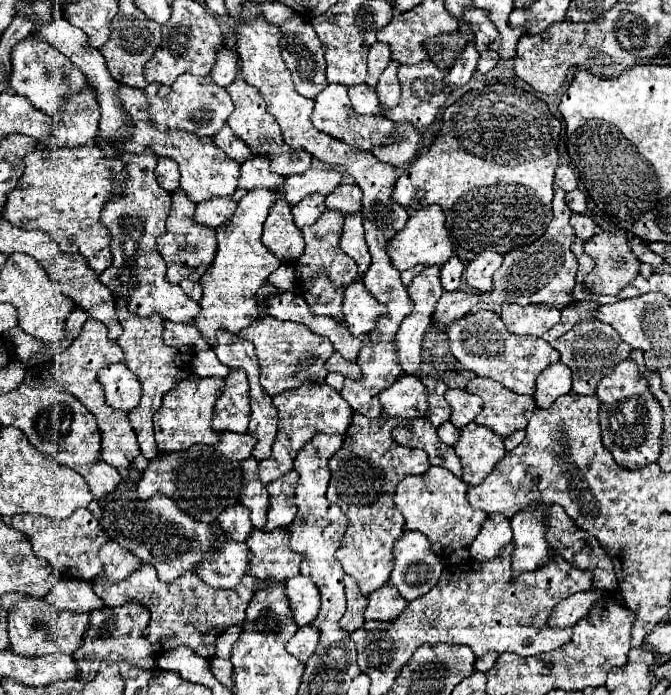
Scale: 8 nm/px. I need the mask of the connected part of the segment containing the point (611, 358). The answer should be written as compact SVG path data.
M596 318L578 322L568 334L560 336L550 346L560 352L560 362L566 364L574 372L574 388L572 390L582 396L592 396L596 392L596 384L600 382L600 378L606 376L604 372L612 372L614 366L618 362L626 360L632 352L632 348L620 340L620 336L616 334L616 330L612 330L612 326L608 326Z

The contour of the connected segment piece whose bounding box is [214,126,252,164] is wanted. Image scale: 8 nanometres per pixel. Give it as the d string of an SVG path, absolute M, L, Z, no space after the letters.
M224 126L224 128L214 136L214 142L228 154L228 158L232 158L232 160L238 162L238 164L244 164L248 158L252 158L250 148L248 148L240 138L236 138L228 126Z

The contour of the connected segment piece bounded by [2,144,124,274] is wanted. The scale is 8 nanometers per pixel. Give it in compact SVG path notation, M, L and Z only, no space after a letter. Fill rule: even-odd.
M96 144L52 152L36 148L24 158L24 164L26 170L16 190L8 194L2 216L22 230L42 230L50 234L62 252L80 252L96 274L106 270L112 264L112 252L110 232L100 222L100 210L104 208L104 202L112 198L112 186L116 186L112 170L120 174L124 166L120 166L116 158L104 158L104 152Z

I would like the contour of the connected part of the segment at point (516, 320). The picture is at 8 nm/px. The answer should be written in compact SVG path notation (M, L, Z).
M502 304L502 322L508 332L518 336L542 336L554 324L560 322L560 312L548 306L518 306L518 304Z

